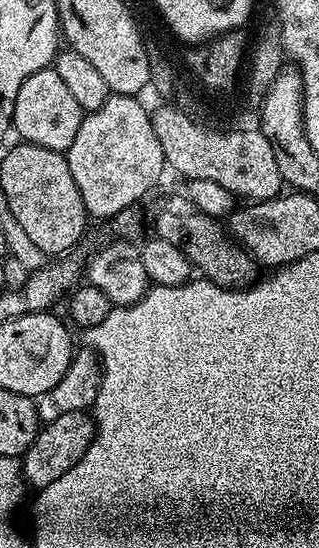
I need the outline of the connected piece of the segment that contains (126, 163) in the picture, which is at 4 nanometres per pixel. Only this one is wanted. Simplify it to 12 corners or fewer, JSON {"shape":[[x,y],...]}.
{"shape":[[109,94],[66,152],[93,220],[166,171],[152,116]]}

